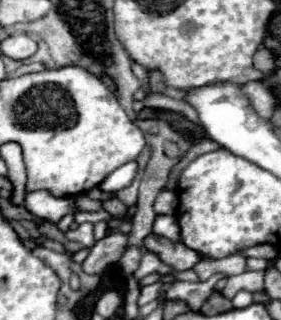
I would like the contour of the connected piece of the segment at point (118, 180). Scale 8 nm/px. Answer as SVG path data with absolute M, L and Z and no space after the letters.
M129 161L129 163L121 165L119 169L115 169L115 171L103 181L101 189L103 189L105 193L117 193L117 191L129 187L129 185L133 183L135 175L137 175L137 161Z

